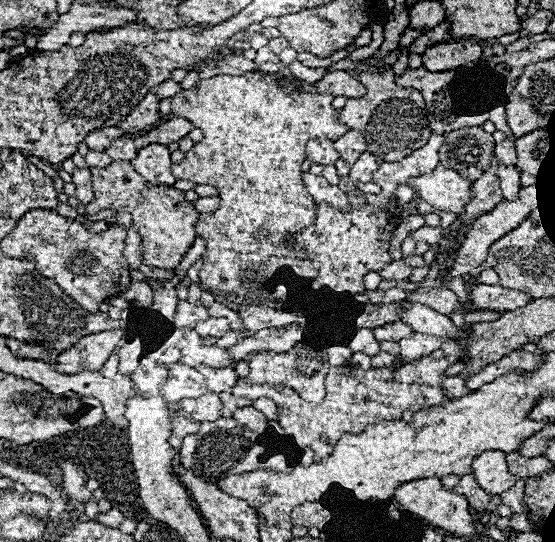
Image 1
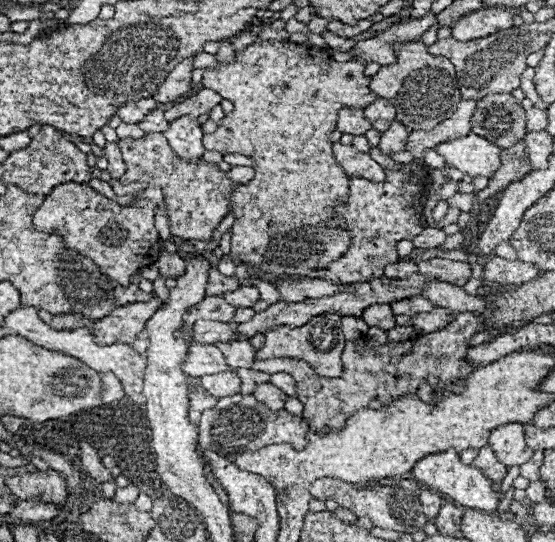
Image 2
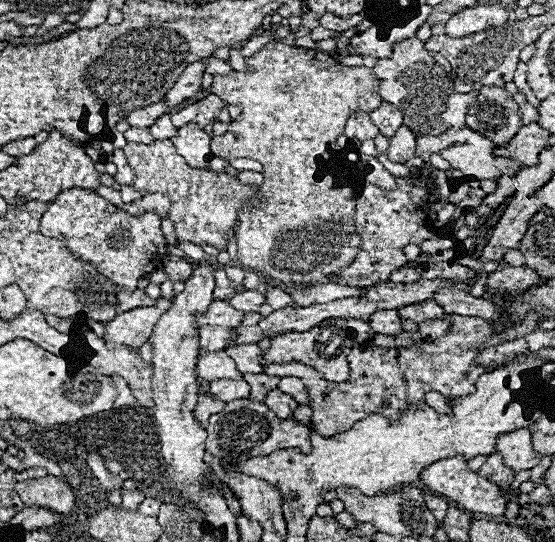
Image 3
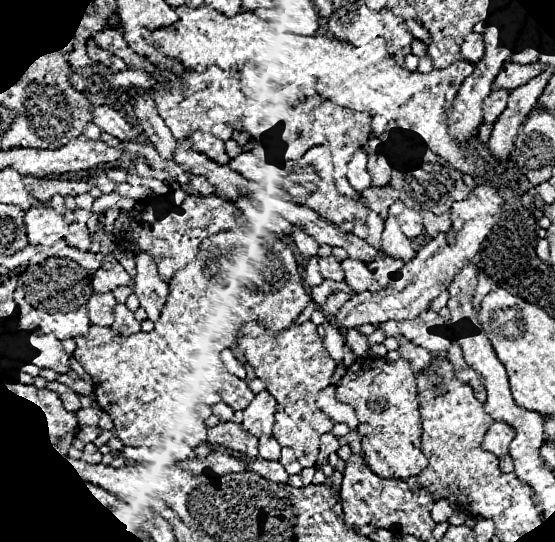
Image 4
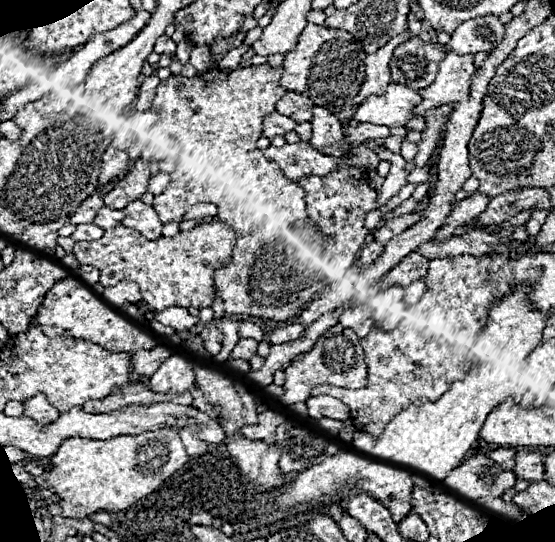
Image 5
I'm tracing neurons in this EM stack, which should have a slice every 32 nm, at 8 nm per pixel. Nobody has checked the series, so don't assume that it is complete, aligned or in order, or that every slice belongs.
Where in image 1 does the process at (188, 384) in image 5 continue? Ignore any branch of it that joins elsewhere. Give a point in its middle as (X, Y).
(93, 352)

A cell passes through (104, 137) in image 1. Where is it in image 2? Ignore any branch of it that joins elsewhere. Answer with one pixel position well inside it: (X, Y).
(133, 113)

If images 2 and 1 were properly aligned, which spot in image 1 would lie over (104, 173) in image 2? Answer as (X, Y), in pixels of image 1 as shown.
(73, 200)

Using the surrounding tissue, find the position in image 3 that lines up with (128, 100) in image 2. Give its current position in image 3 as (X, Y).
(135, 105)

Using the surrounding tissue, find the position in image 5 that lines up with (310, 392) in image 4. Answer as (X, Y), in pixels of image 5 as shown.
(143, 277)

